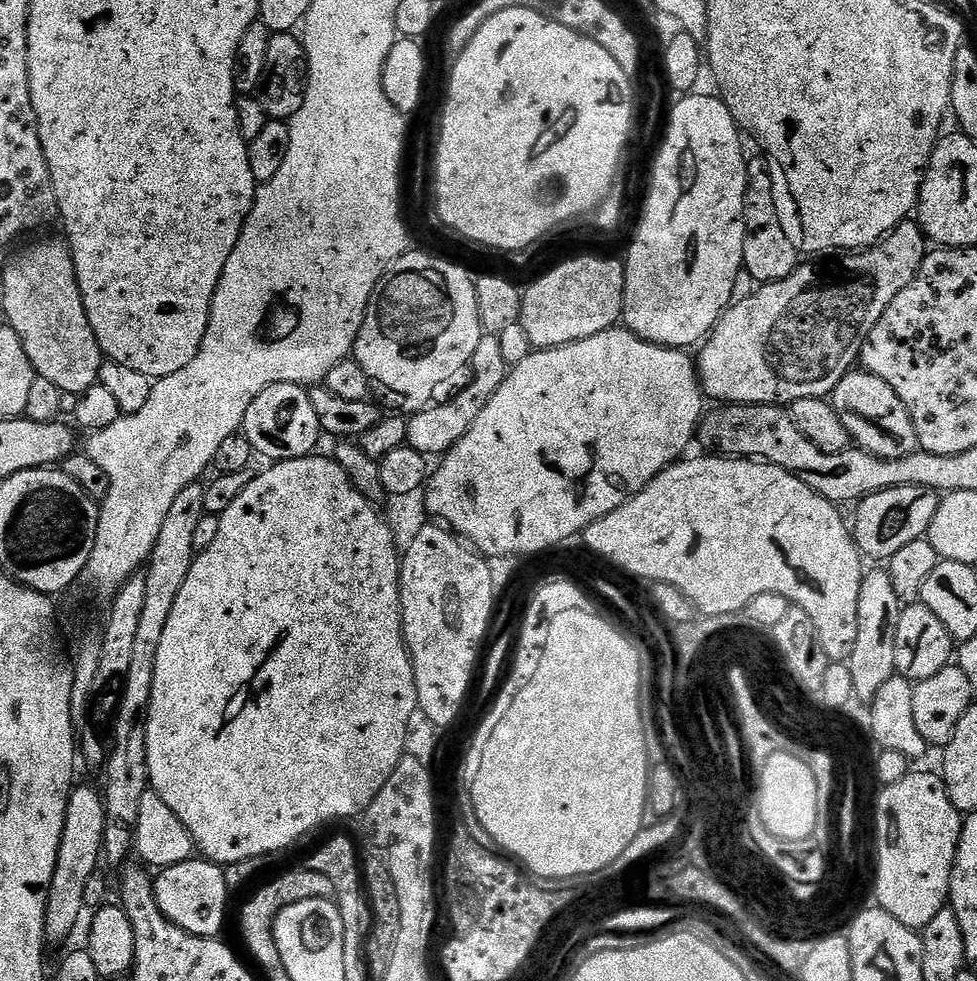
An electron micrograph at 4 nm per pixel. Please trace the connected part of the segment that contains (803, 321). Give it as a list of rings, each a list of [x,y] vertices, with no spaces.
[[[905,222],[883,240],[863,250],[848,250],[831,258],[812,258],[809,264],[801,263],[796,267],[785,280],[757,287],[751,296],[729,307],[699,349],[696,371],[705,397],[709,401],[724,400],[720,402],[728,406],[790,406],[796,400],[831,397],[838,382],[842,382],[845,374],[853,371],[854,362],[859,361],[866,334],[874,330],[898,293],[916,280],[916,272],[929,248],[929,241],[919,223]]]

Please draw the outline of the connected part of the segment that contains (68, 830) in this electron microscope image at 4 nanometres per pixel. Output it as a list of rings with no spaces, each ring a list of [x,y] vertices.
[[[73,787],[72,797],[66,806],[66,822],[62,830],[62,842],[58,846],[58,862],[54,866],[54,878],[46,898],[44,938],[49,945],[64,944],[72,931],[80,924],[80,915],[86,912],[83,904],[86,882],[98,872],[104,851],[104,798],[92,788]]]

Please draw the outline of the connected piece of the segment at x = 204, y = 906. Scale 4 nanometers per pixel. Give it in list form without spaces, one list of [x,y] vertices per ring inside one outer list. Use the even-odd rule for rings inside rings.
[[[193,858],[178,866],[163,869],[155,877],[152,896],[165,918],[192,936],[216,938],[224,928],[224,915],[228,912],[230,893],[224,868],[213,864],[211,860]]]

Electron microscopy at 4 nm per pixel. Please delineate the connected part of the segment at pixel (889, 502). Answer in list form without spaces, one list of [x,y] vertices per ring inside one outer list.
[[[913,484],[901,488],[887,488],[878,494],[870,494],[855,505],[854,539],[857,548],[869,561],[891,560],[894,554],[898,554],[898,550],[902,550],[902,546],[910,546],[910,542],[927,537],[928,527],[930,522],[934,522],[934,514],[940,501],[941,497],[937,493],[928,488],[915,488]]]

